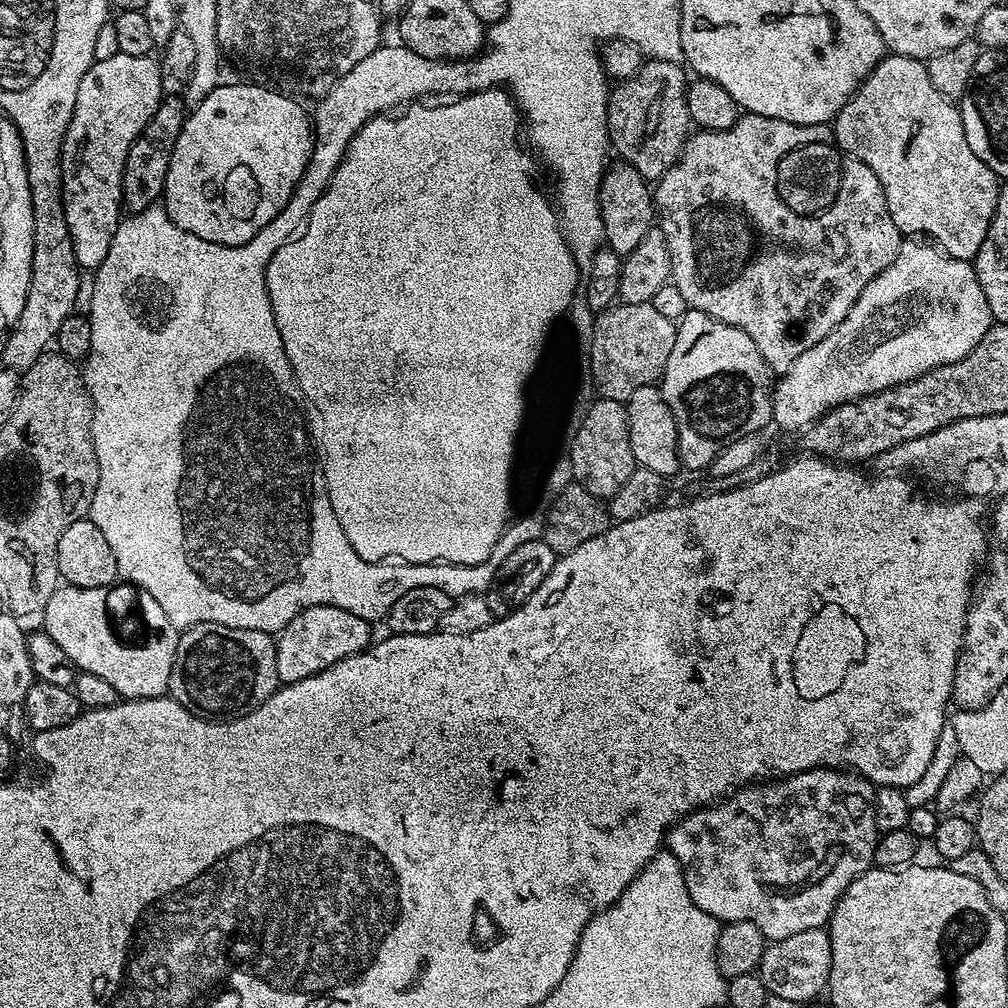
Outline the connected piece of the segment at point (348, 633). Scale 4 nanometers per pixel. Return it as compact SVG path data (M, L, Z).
M310 606L302 610L275 637L276 661L278 662L278 678L281 685L302 682L302 678L310 678L330 666L334 662L342 662L342 658L350 658L364 651L373 643L373 625L367 620L358 618L358 614L350 614L350 610L342 610L338 606Z

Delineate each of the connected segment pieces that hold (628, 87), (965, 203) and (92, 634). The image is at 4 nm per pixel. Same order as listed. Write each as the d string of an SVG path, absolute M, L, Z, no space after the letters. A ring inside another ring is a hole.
M651 58L645 59L640 69L633 74L628 80L619 81L611 89L608 98L608 138L613 149L620 151L619 159L625 164L629 164L648 182L655 182L660 177L666 174L666 170L670 170L670 166L676 164L676 159L680 157L680 152L684 149L684 143L688 141L690 129L693 127L692 119L690 118L690 110L688 109L688 86L690 83L689 77L684 77L685 69L681 67L675 60L654 60Z
M885 55L856 89L855 96L842 106L834 121L834 131L836 144L845 154L855 156L874 170L884 191L890 218L894 218L894 226L898 226L901 234L919 234L935 242L955 260L975 261L990 230L1002 180L982 162L982 158L978 158L978 154L974 154L974 150L970 150L959 107L934 90L925 61Z
M117 582L111 588L73 588L71 586L57 587L56 592L50 598L50 602L46 602L42 613L43 631L50 634L50 638L54 638L54 642L58 642L58 646L62 646L62 650L66 650L66 655L70 657L70 662L75 664L77 669L90 674L98 674L98 678L110 682L110 686L114 686L117 697L126 700L153 700L156 696L163 696L168 691L168 683L170 682L170 670L174 666L174 650L178 646L178 638L180 632L172 625L170 618L166 618L162 606L158 606L158 602L154 602L154 598L150 598L150 594L140 591L134 584L127 582Z

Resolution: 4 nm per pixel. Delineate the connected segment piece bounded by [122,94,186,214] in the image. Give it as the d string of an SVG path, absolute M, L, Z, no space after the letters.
M172 94L165 95L158 110L154 110L150 122L146 122L146 126L130 146L122 174L122 208L125 213L135 214L146 210L163 197L166 170L170 170L170 154L178 142L178 134L182 134L185 115L183 102Z

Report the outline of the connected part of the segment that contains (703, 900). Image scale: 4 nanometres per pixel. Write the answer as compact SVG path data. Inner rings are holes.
M811 768L809 772L795 772L793 776L782 776L769 779L767 782L753 782L739 790L733 791L723 802L715 806L705 806L688 813L676 821L666 833L667 851L678 858L682 866L682 874L686 878L686 890L690 890L690 898L694 898L694 906L698 910L706 910L716 920L745 920L754 922L758 930L762 930L765 941L771 942L790 938L790 934L802 934L802 930L824 928L832 916L836 900L862 873L873 867L876 858L876 841L878 833L874 822L874 802L876 788L864 776L854 770L838 768Z

